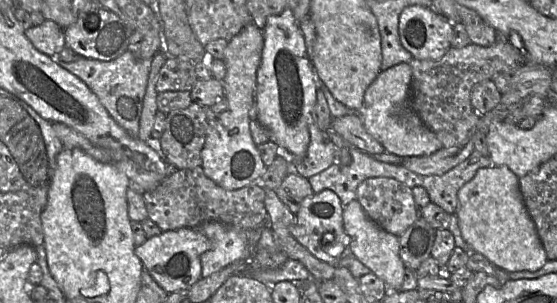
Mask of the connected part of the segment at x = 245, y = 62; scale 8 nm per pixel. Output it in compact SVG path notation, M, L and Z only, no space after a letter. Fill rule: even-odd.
M248 24L228 41L224 51L222 61L225 63L226 75L222 82L228 108L211 122L201 150L200 167L209 179L227 190L237 190L254 184L267 168L259 155L257 145L252 140L249 127L249 110L255 101L263 41L263 29Z

